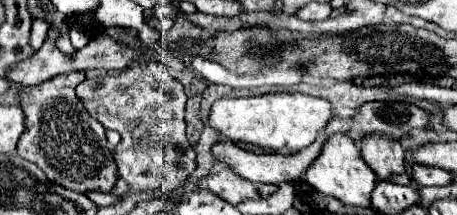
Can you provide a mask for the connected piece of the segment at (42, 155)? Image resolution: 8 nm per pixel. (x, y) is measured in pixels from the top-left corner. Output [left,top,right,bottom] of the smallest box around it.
[17,72,117,192]

